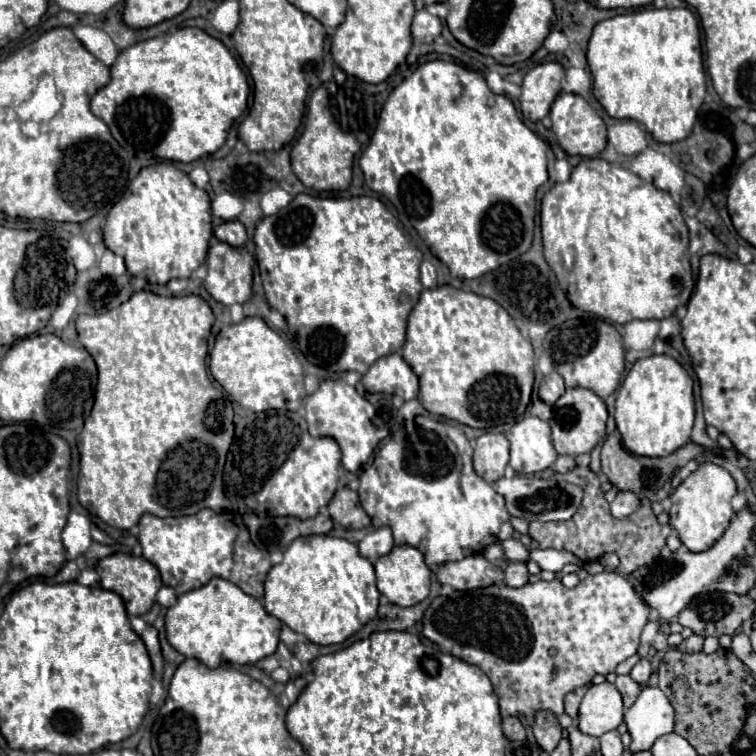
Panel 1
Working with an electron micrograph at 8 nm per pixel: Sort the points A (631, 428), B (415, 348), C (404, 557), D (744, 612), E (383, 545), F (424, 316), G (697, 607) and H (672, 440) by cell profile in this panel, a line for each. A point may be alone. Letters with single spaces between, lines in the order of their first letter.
A H
B F
C
D G
E

